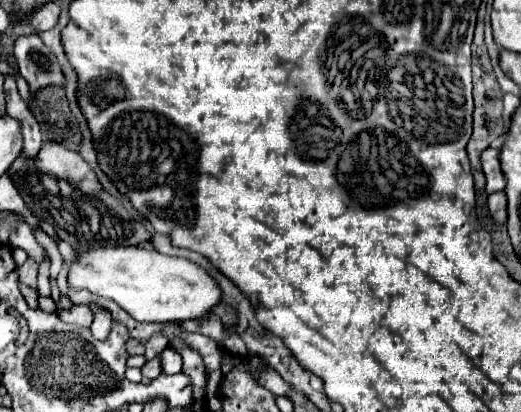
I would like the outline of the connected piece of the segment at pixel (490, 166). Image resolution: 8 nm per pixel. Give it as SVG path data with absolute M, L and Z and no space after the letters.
M487 148L481 154L481 166L487 178L487 192L497 192L505 188L505 176L501 170L501 160L499 160L499 148Z

